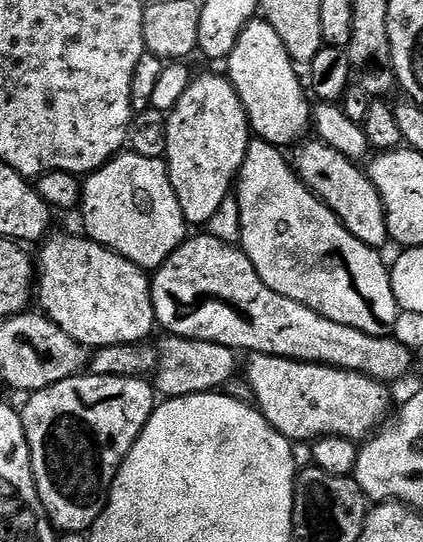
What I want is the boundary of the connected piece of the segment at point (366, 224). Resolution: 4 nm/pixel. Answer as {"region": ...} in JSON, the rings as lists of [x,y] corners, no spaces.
{"region":[[[320,141],[309,142],[302,142],[292,152],[294,155],[291,155],[291,162],[297,178],[331,209],[331,213],[335,213],[338,221],[352,235],[359,237],[359,241],[363,241],[363,245],[384,248],[384,243],[388,244],[390,237],[385,206],[379,197],[379,189],[375,189],[368,174],[362,168],[360,171],[357,168],[360,166],[354,160],[343,157],[343,153],[331,149],[331,145]]]}

